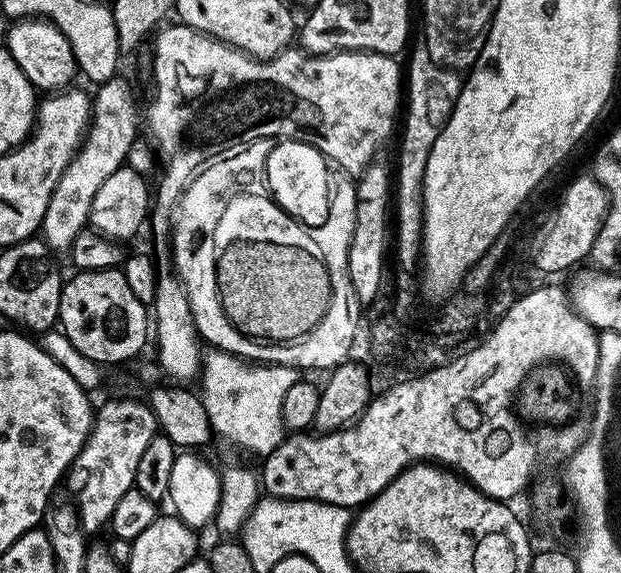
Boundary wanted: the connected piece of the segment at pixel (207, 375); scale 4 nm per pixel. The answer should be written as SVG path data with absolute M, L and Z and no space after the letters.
M217 349L207 350L200 371L200 398L208 413L213 434L223 435L228 442L251 451L257 457L270 455L284 438L280 405L284 403L289 387L296 385L299 378L297 367L251 365L235 354Z

